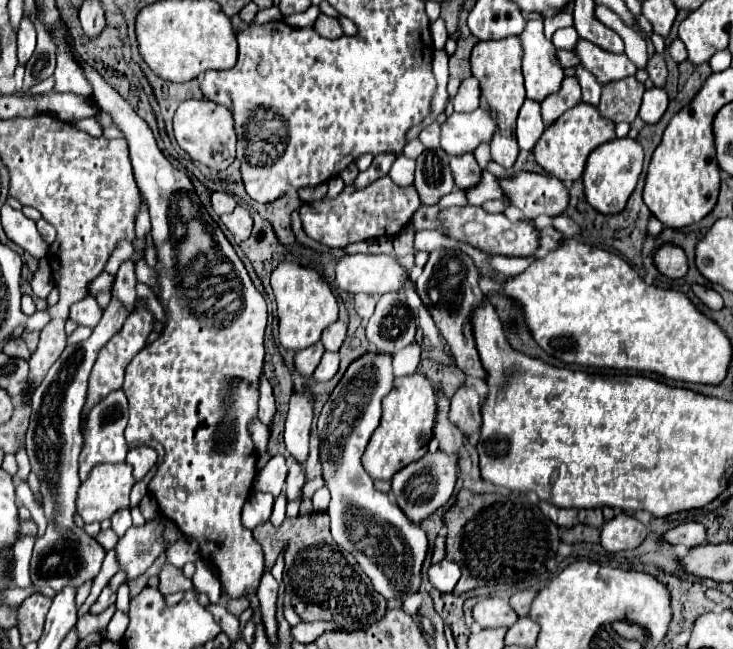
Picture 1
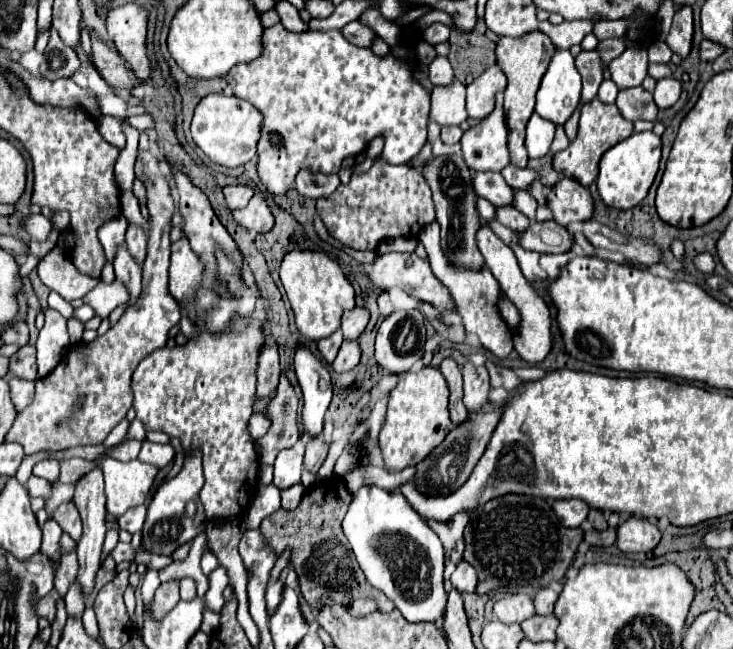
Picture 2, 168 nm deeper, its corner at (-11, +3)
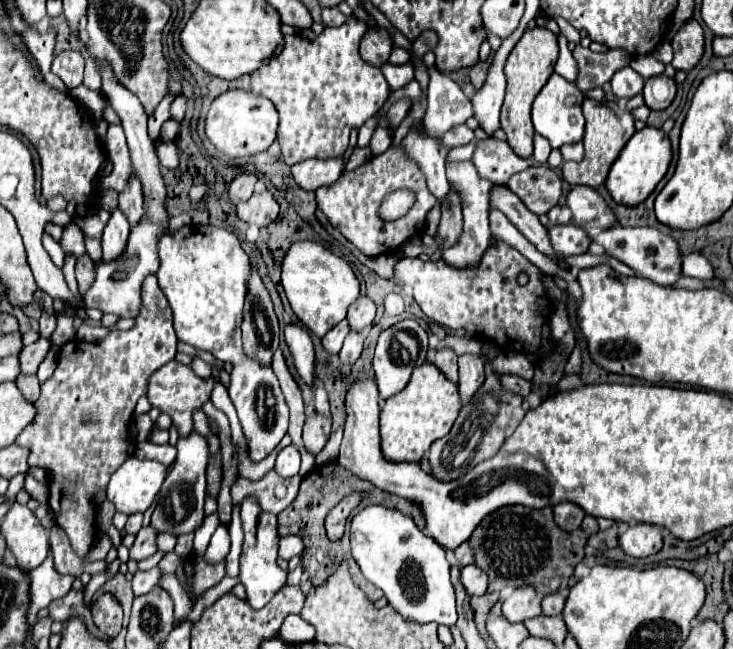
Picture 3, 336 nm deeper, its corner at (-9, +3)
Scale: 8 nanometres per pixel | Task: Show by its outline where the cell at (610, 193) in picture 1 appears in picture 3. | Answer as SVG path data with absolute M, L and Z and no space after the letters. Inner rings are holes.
M644 127L642 131L636 131L630 137L630 141L624 145L620 155L612 163L604 185L616 203L638 205L654 191L658 181L664 177L664 173L668 171L670 159L672 159L672 149L670 149L668 135L662 129Z

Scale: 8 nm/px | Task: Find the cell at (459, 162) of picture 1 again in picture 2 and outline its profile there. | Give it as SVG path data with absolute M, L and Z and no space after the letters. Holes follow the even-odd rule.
M480 171L474 175L476 175L474 177L474 191L478 193L478 197L488 199L496 209L512 205L514 191L504 183L504 177L500 173Z

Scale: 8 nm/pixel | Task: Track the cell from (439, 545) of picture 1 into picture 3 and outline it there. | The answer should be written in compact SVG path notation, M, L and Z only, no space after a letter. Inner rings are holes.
M462 543L462 545L454 551L454 555L456 555L456 561L458 561L458 565L460 565L460 567L464 567L464 565L470 565L470 563L472 563L472 549L470 549L470 545L468 545L468 543Z

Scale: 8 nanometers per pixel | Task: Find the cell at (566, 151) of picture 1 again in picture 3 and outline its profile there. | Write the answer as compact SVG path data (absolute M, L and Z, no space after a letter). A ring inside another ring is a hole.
M584 99L582 113L584 113L584 119L586 119L586 133L584 133L586 155L584 155L582 163L564 161L562 163L562 177L570 185L586 185L586 187L596 189L598 185L602 185L606 181L610 165L614 163L614 159L618 157L622 147L628 143L628 139L636 133L634 117L628 111L620 109L616 103L608 105L608 103L594 101L594 99Z

